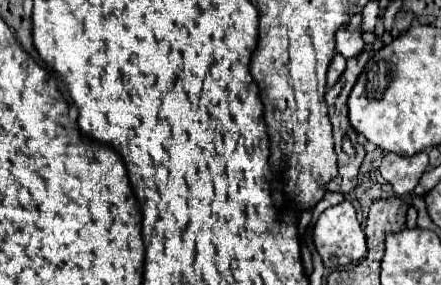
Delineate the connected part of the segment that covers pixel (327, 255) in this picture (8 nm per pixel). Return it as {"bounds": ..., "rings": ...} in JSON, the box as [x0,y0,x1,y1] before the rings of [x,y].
{"bounds":[314,200,366,268],"rings":[[[344,200],[328,210],[324,210],[316,222],[316,228],[314,228],[314,246],[318,250],[318,254],[322,256],[322,262],[326,268],[342,268],[342,266],[348,266],[352,262],[358,262],[364,258],[366,254],[366,238],[364,238],[364,232],[362,232],[362,226],[356,218],[356,210],[354,206]]]}

